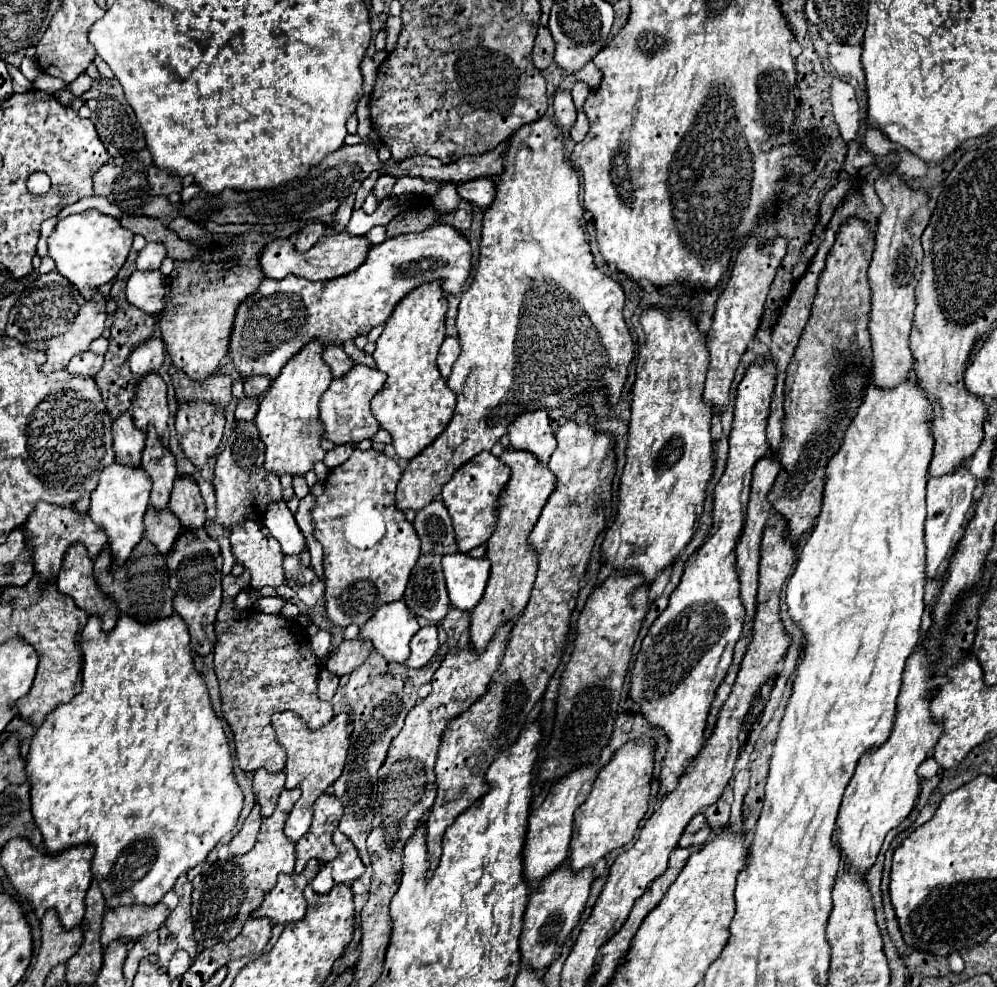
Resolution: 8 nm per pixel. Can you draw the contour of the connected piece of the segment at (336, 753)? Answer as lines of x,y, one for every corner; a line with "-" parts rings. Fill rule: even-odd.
279,712
273,714
273,730
275,730
275,740
285,748
287,754
287,764
285,764
285,774
287,774
287,782
285,788
293,790
293,788
301,788
301,798
295,802
293,810
287,816
285,822
285,836
293,842
301,840
309,826
311,826
311,818
313,818
313,802
327,790
327,786
331,786
339,774
343,772
343,764
347,758
347,748
349,748
349,734
347,734
347,714
337,714
329,724
325,724
323,728
311,732
305,728
303,720
299,720
293,712

